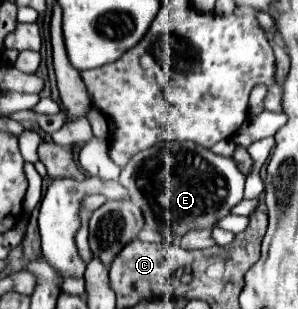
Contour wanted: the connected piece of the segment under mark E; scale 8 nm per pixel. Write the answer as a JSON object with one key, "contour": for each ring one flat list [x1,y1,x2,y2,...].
{"contour":[[158,142,146,150,136,152,128,164,120,170,120,184,128,190,130,200,140,208,144,224,150,230,160,232,166,238,180,240,190,230,212,230,218,220,228,216,230,210,244,198,246,176,238,170,236,162,226,156,218,156,212,150,196,142]]}

